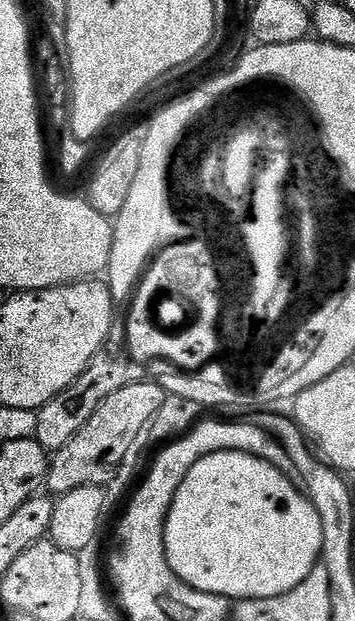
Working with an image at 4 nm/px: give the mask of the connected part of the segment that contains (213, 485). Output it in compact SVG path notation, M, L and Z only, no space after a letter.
M216 452L207 458L197 460L195 466L183 478L183 482L177 488L173 504L169 508L169 517L165 519L165 554L171 570L184 584L212 595L221 595L228 598L242 600L262 600L272 596L281 596L284 592L290 592L295 586L299 586L311 574L313 568L318 567L319 557L323 552L325 532L321 529L321 519L317 509L313 507L312 500L292 479L288 480L280 472L276 463L268 460L260 460L251 454L242 452Z

